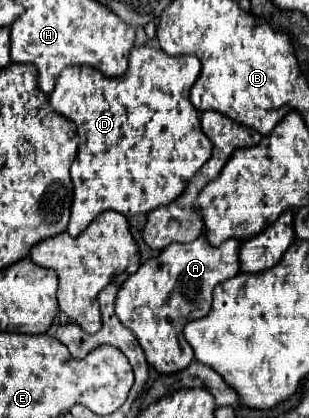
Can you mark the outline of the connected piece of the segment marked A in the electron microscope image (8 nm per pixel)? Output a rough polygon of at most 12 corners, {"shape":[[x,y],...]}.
{"shape":[[237,238],[169,244],[121,284],[115,314],[157,372],[239,274]]}

